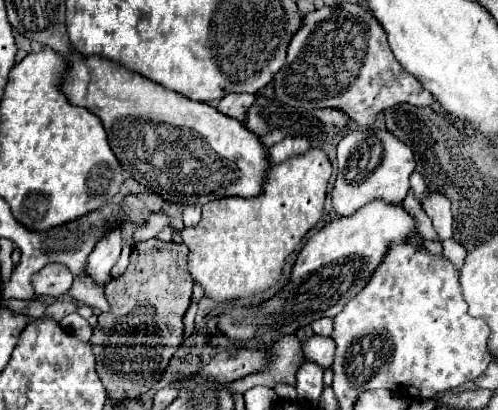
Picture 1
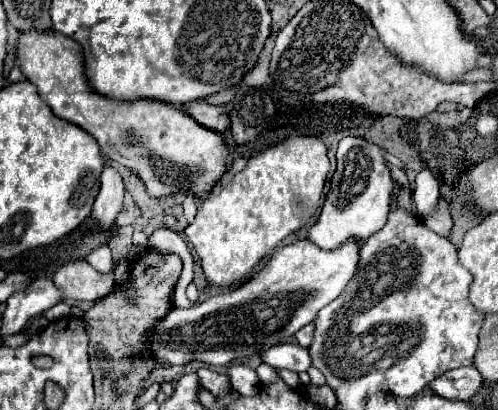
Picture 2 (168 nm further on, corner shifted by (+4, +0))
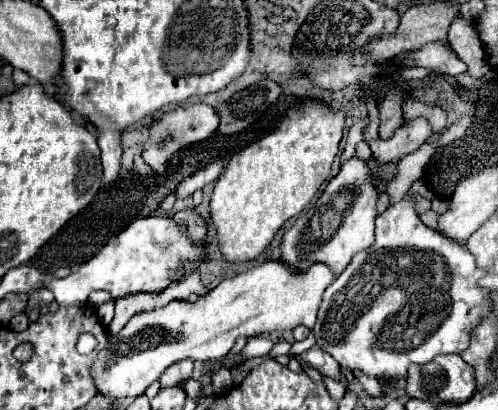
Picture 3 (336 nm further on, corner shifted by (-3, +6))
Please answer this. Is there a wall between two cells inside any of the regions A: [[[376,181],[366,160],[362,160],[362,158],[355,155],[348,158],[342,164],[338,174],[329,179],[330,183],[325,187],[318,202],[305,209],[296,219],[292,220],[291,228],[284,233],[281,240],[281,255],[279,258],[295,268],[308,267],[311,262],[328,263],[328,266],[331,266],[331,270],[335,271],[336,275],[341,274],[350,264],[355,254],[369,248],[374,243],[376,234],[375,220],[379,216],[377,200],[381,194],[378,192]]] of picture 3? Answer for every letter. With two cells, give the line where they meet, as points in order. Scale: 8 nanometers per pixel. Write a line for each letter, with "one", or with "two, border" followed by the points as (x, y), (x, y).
A: one

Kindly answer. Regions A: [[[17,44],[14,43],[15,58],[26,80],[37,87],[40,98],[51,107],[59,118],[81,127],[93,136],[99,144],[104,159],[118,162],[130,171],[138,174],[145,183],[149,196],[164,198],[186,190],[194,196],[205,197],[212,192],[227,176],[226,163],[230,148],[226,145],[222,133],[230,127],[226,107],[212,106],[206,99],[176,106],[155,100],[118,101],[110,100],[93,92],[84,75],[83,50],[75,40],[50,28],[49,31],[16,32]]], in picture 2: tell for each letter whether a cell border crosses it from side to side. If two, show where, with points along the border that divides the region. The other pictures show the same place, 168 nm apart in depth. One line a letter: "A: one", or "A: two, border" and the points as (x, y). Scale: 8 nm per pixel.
A: two, border (180, 107), (203, 127), (221, 133)

